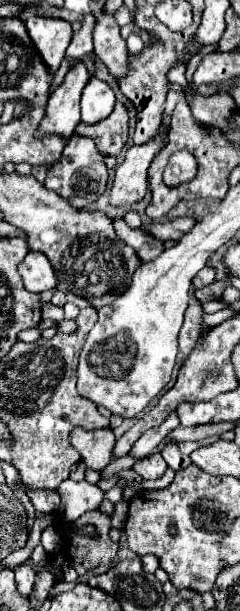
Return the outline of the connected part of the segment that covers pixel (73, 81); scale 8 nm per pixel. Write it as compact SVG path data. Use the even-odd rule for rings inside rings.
M78 62L64 78L62 86L50 96L46 104L46 114L38 124L36 138L46 134L58 134L62 138L70 138L74 128L80 122L80 94L86 82L90 80L88 70L82 62Z

